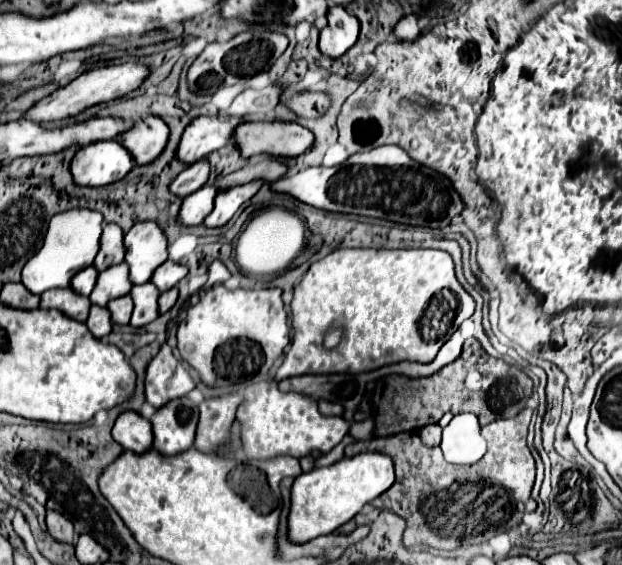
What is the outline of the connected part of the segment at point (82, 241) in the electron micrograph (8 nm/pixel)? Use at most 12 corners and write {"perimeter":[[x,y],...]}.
{"perimeter":[[57,213],[23,267],[35,295],[93,265],[103,215]]}

